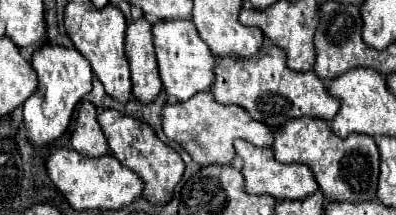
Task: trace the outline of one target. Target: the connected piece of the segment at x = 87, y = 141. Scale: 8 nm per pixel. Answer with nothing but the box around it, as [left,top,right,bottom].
[71,102,109,158]

